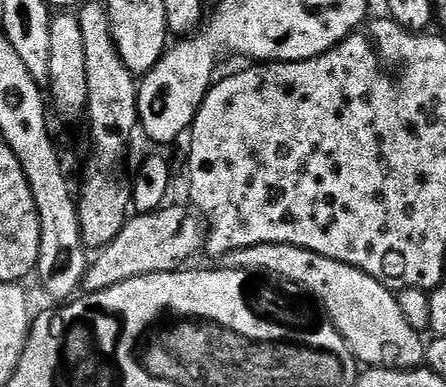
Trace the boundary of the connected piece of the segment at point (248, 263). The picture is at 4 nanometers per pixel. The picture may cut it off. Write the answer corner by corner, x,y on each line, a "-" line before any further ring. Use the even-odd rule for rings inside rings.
261,244
245,248
230,253
225,257
224,264
228,268
243,268
249,272
269,274
279,281
297,286
315,301
322,300
320,308
325,319
331,320
336,326
359,365
366,368
409,370
419,367
425,361
427,341
423,333
408,326
408,320
400,311
397,295
356,266
324,258
312,250
304,250
291,244

